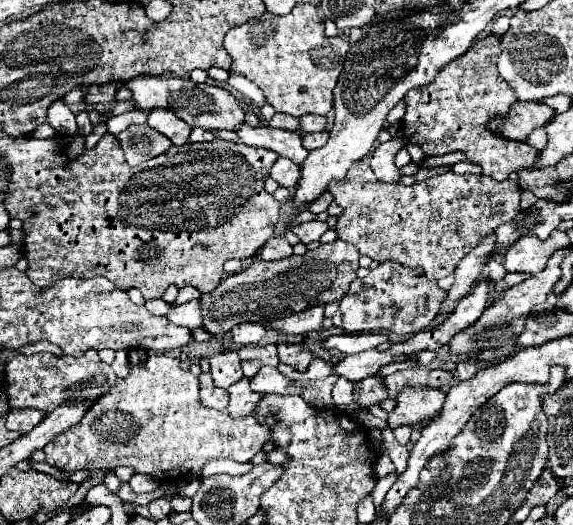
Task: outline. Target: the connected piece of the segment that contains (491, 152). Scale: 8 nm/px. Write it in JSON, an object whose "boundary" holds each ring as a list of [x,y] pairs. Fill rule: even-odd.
{"boundary":[[[487,36],[471,46],[471,52],[455,58],[437,74],[429,86],[419,86],[411,90],[407,100],[407,114],[403,118],[405,138],[417,142],[425,156],[439,156],[449,152],[465,152],[469,162],[479,164],[483,174],[489,174],[497,180],[505,180],[511,172],[521,168],[531,168],[535,164],[537,150],[527,142],[503,140],[487,130],[489,118],[497,114],[507,114],[509,106],[517,100],[513,90],[497,72],[499,58],[499,40],[495,36]]]}

